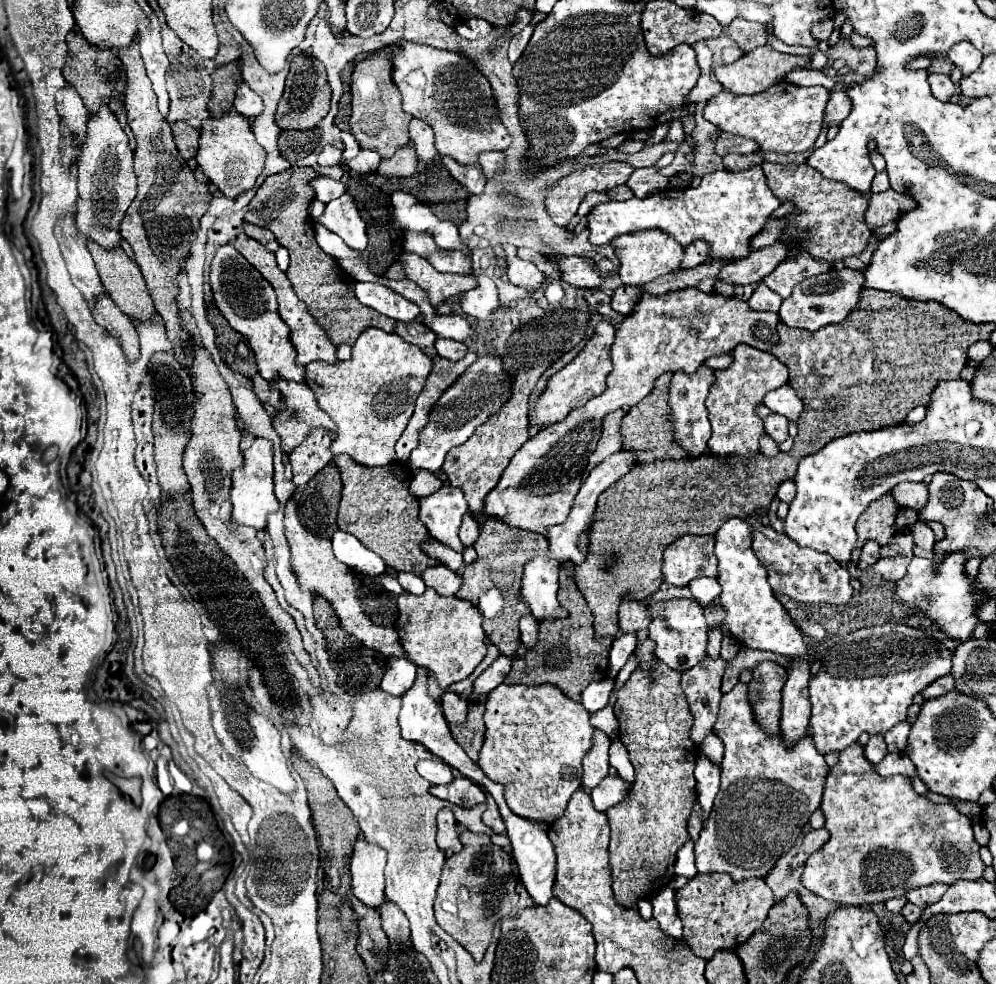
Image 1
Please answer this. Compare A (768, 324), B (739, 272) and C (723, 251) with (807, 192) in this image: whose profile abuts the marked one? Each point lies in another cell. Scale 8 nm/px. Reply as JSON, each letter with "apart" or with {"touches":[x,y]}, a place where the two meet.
{"A":"apart","B":{"touches":[789,243]},"C":{"touches":[768,185]}}

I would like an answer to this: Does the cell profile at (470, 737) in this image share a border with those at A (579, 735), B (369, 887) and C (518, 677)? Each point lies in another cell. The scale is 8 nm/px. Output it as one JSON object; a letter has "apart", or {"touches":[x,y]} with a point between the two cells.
{"A":{"touches":[485,732]},"B":"apart","C":"apart"}

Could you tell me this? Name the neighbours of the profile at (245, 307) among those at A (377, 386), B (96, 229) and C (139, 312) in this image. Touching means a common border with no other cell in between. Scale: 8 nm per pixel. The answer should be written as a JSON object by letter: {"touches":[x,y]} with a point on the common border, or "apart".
{"A":{"touches":[305,373]},"B":"apart","C":"apart"}

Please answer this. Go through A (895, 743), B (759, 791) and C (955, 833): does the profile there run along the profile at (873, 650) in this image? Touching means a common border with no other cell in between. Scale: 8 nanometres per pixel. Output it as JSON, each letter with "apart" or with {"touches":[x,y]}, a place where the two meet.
{"A":{"touches":[894,725]},"B":{"touches":[814,745]},"C":{"touches":[848,745]}}

